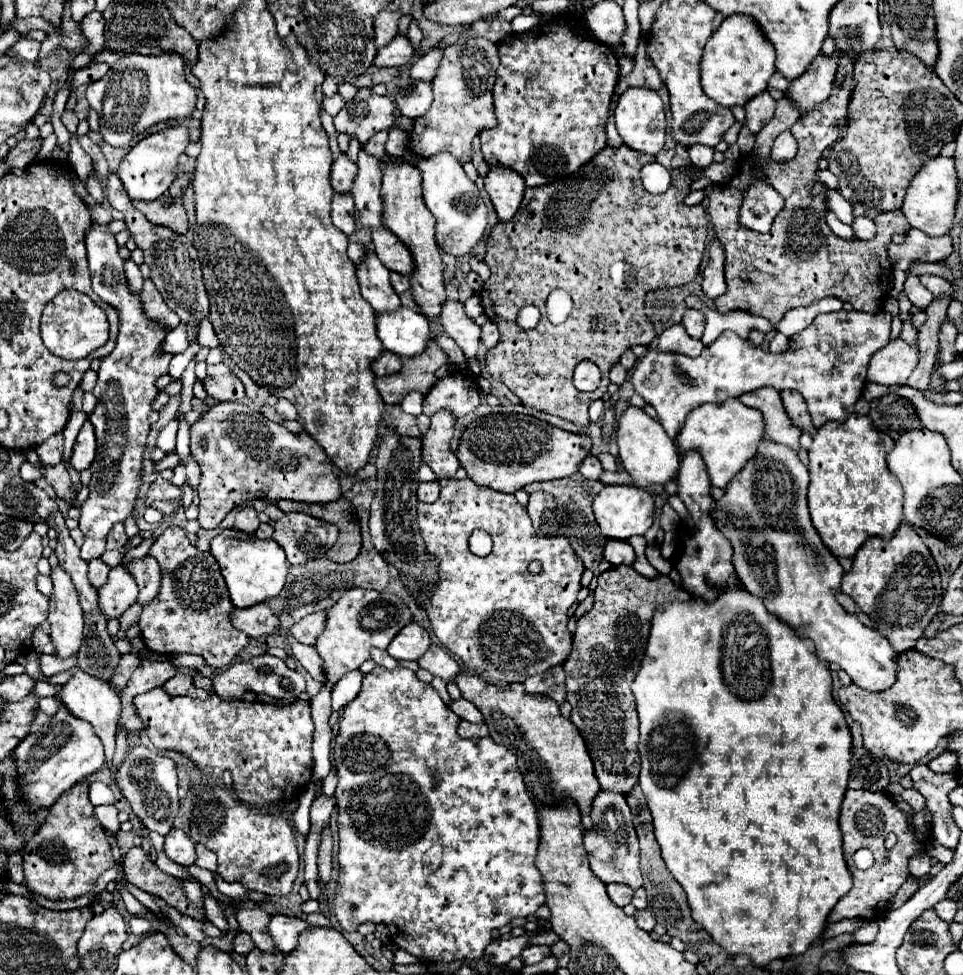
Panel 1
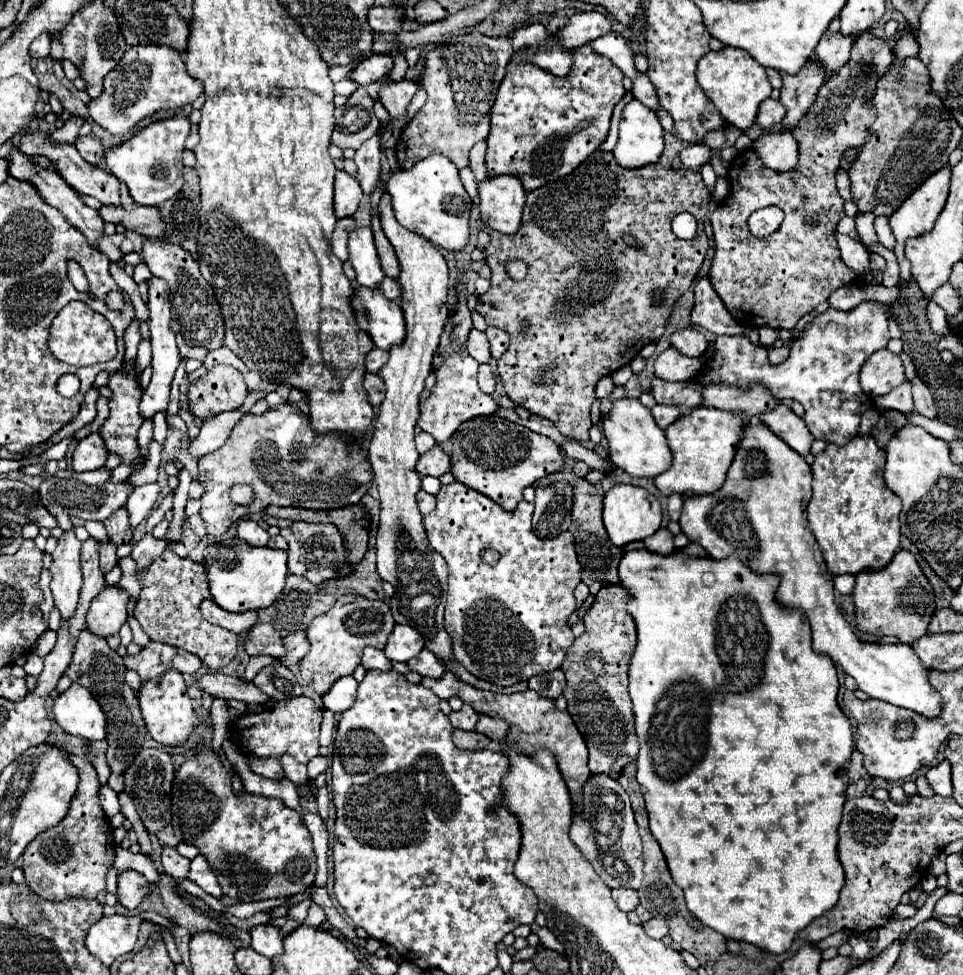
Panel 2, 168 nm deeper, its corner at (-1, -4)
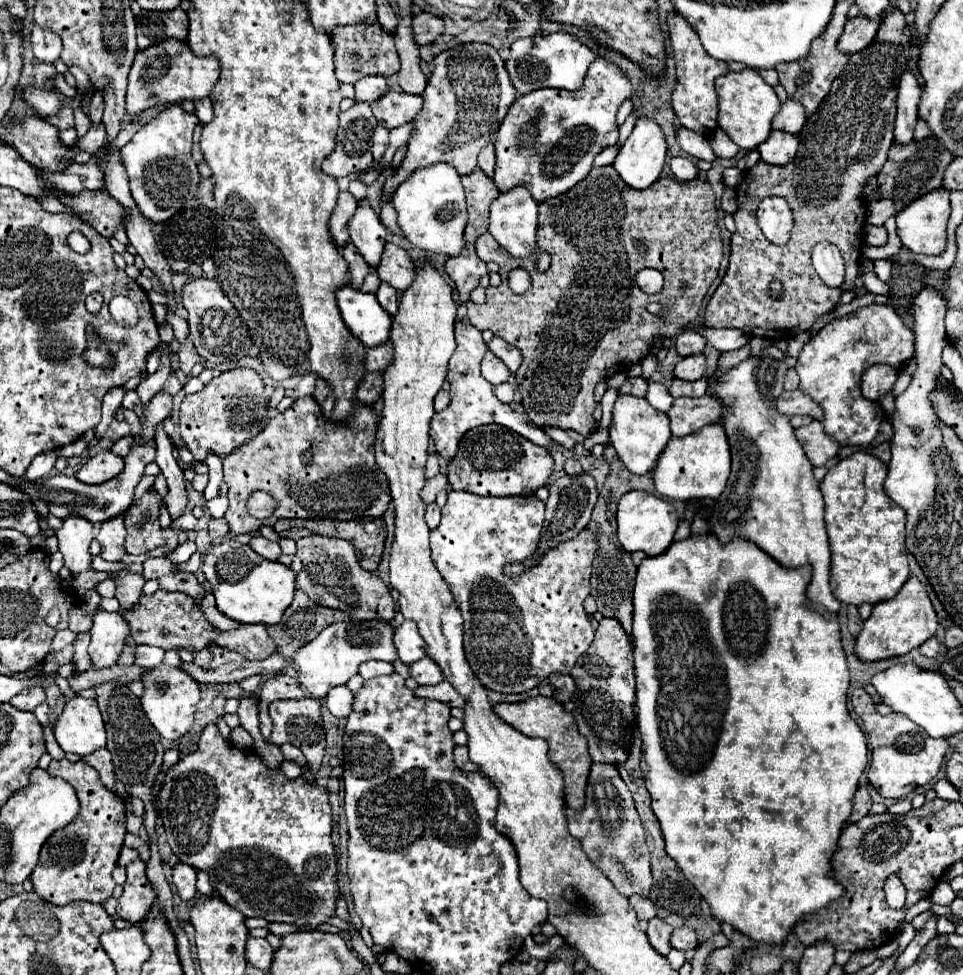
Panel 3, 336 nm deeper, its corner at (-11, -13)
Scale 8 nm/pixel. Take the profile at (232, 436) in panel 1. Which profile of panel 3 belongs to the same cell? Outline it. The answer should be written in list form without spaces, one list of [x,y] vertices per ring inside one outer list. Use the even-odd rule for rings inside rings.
[[[303,397],[297,403],[293,403],[287,411],[277,413],[275,417],[265,423],[263,431],[251,439],[247,445],[237,447],[233,453],[229,453],[223,459],[223,471],[225,471],[225,483],[229,487],[229,509],[225,513],[225,519],[229,523],[229,535],[241,535],[241,533],[255,533],[261,525],[273,527],[277,519],[287,517],[303,517],[303,519],[361,519],[361,517],[381,517],[391,501],[389,485],[383,473],[379,473],[379,467],[375,465],[375,431],[377,431],[377,415],[373,409],[363,409],[363,405],[355,403],[355,413],[347,421],[333,423],[329,419],[323,419],[319,405],[313,401],[313,397]],[[253,491],[265,491],[269,493],[277,509],[269,519],[255,519],[247,513],[247,497]]]

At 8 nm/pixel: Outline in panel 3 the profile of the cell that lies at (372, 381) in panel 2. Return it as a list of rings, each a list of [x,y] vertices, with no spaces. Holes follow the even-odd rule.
[[[367,373],[367,377],[361,381],[359,389],[357,389],[357,399],[363,403],[363,405],[369,405],[373,407],[375,401],[381,397],[381,389],[383,389],[383,377],[381,373],[373,375],[373,373]]]

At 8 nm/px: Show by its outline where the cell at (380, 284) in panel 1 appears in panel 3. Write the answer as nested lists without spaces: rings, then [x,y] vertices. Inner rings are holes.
[[[361,205],[353,215],[353,219],[349,221],[349,235],[351,243],[359,249],[371,271],[377,271],[387,231],[379,215],[369,205]]]

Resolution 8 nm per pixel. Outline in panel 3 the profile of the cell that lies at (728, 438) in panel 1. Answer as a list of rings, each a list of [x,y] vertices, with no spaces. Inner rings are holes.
[[[715,423],[707,425],[687,437],[673,437],[659,457],[659,467],[655,467],[655,489],[667,499],[717,499],[727,487],[731,473],[731,451],[727,445],[725,429]]]

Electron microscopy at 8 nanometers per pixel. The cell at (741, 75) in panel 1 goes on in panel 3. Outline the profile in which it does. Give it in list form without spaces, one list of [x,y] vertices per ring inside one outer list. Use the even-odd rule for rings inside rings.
[[[743,69],[739,73],[727,73],[715,79],[719,95],[719,127],[737,143],[741,149],[757,149],[771,133],[771,119],[779,111],[781,101],[771,85],[767,85],[755,69]]]

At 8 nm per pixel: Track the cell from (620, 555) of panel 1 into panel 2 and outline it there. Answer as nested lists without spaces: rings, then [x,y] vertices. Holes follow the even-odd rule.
[[[643,548],[623,554],[619,578],[631,596],[627,610],[637,626],[637,646],[629,662],[629,694],[635,712],[635,734],[639,740],[639,754],[635,760],[637,782],[649,812],[651,832],[665,854],[675,884],[683,888],[687,908],[693,916],[697,916],[705,926],[721,932],[725,938],[743,940],[773,954],[783,954],[799,930],[837,904],[839,892],[845,884],[843,866],[837,858],[837,826],[841,822],[845,790],[849,784],[845,770],[853,752],[853,732],[849,718],[837,704],[839,684],[835,662],[829,660],[829,656],[813,652],[811,626],[801,610],[785,608],[775,600],[779,576],[757,574],[737,560],[737,556],[713,560],[711,556],[689,556],[681,550],[673,550],[665,556]]]

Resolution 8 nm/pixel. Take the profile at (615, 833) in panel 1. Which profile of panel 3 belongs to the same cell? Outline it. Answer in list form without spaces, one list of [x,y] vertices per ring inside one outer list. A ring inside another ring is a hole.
[[[591,765],[591,775],[587,781],[587,801],[581,813],[567,809],[569,831],[579,839],[583,851],[615,885],[615,889],[625,895],[641,895],[649,898],[651,871],[649,871],[649,849],[645,843],[645,827],[635,809],[631,791],[619,777],[613,765]]]

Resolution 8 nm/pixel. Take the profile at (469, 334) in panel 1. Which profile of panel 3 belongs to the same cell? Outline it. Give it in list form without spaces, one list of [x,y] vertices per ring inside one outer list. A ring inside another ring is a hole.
[[[487,349],[487,353],[485,353],[485,357],[483,357],[483,361],[481,361],[481,373],[483,373],[483,377],[489,381],[489,383],[493,383],[493,385],[497,385],[497,383],[505,383],[507,379],[509,379],[509,369],[503,365],[503,361],[499,359],[499,357],[495,357],[489,349]]]

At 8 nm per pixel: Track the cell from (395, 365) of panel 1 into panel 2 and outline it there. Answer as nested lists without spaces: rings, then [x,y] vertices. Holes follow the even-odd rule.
[[[373,348],[367,358],[365,358],[365,368],[367,372],[379,372],[379,368],[389,360],[389,352],[381,348]]]

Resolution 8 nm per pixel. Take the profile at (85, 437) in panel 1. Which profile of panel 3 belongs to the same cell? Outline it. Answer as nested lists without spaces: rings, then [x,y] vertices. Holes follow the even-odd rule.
[[[101,451],[93,455],[87,463],[83,463],[75,477],[83,483],[99,485],[103,481],[109,481],[111,477],[117,477],[121,471],[123,471],[123,457],[111,451]]]

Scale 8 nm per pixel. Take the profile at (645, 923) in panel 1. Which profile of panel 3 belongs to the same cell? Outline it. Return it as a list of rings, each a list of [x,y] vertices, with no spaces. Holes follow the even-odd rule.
[[[675,929],[671,933],[671,947],[683,949],[683,951],[693,949],[693,947],[697,947],[697,937],[691,929]]]

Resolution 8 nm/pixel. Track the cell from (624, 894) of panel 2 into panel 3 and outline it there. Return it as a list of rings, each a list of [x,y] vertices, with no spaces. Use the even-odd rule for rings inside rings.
[[[633,895],[633,897],[629,899],[629,903],[631,903],[631,907],[637,911],[637,917],[639,917],[639,919],[649,921],[649,919],[655,917],[655,905],[651,905],[651,901],[649,901],[647,897]]]

